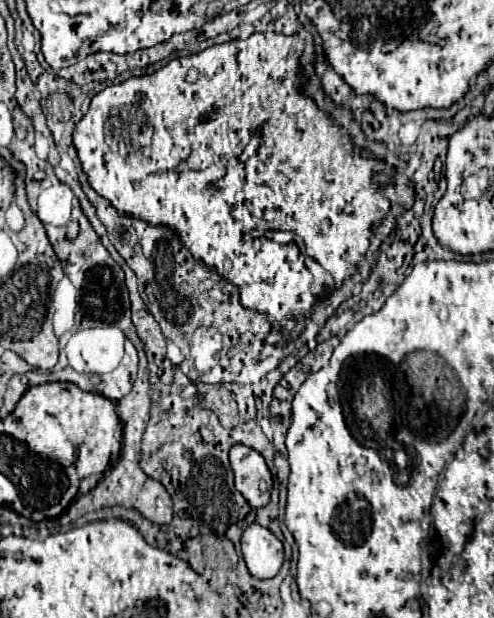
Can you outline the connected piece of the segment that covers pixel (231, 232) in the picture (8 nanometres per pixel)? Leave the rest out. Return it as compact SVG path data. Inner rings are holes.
M276 32L266 34L252 34L246 40L230 40L226 44L218 44L212 48L206 48L196 54L188 54L184 58L170 60L164 68L160 68L154 74L128 78L122 84L114 84L104 88L92 98L90 110L86 116L76 124L74 130L74 146L78 150L78 158L82 162L82 168L88 176L90 186L102 194L116 210L122 210L124 214L134 214L136 218L146 218L146 222L162 222L170 226L172 230L178 230L178 236L182 242L186 242L186 248L194 254L194 258L202 258L208 266L214 266L218 274L228 278L240 288L240 302L246 308L262 310L270 316L274 330L268 334L268 344L278 344L294 338L298 334L296 326L306 320L306 314L310 314L310 306L314 306L314 294L310 290L314 276L306 268L306 256L316 258L324 270L328 270L335 281L345 282L356 269L358 262L362 260L364 252L370 246L372 236L372 224L378 224L384 218L384 212L388 208L388 200L382 196L380 188L372 182L375 173L390 174L393 167L384 166L384 162L366 160L352 154L352 144L348 138L348 132L344 128L338 128L332 124L332 120L306 96L300 92L300 86L304 84L302 74L298 72L298 58L302 54L302 40L298 36L284 36ZM190 68L198 70L198 80L188 82L186 74ZM262 126L262 142L256 154L248 162L240 162L240 154L244 146L250 142L250 136Z

